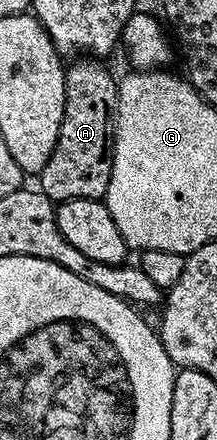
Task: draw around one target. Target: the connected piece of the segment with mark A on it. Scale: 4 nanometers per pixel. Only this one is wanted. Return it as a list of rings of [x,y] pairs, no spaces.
[[[78,57],[74,64],[66,67],[66,80],[64,81],[64,117],[60,121],[60,133],[56,137],[56,145],[52,149],[52,157],[48,157],[48,165],[40,172],[40,190],[55,204],[73,199],[105,200],[106,190],[112,177],[114,164],[114,125],[116,122],[116,108],[118,106],[119,80],[110,76],[105,62],[94,57]]]

